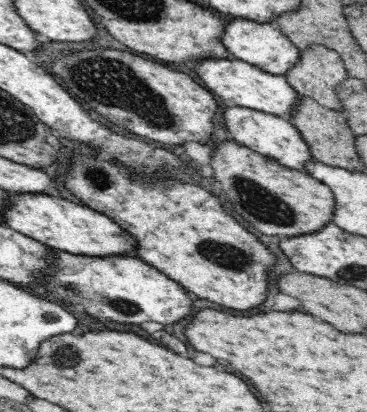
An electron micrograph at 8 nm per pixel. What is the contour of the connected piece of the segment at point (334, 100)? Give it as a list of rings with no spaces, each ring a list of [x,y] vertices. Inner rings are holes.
[[[312,44],[306,50],[300,51],[298,64],[284,75],[286,80],[290,82],[290,86],[294,88],[294,91],[298,91],[300,96],[307,96],[326,108],[337,111],[342,110],[337,89],[349,77],[349,73],[344,67],[344,63],[342,63],[342,58],[335,51],[329,50],[324,46]]]

